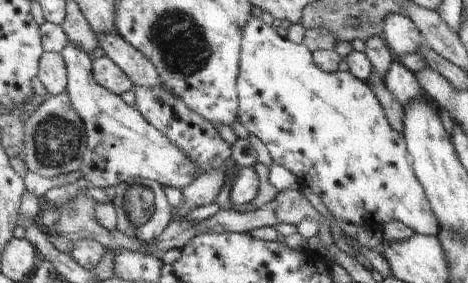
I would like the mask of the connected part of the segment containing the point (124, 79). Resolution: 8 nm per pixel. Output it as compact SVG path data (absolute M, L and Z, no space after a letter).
M107 55L93 58L92 71L94 79L113 94L121 96L133 91L135 86L132 80Z

